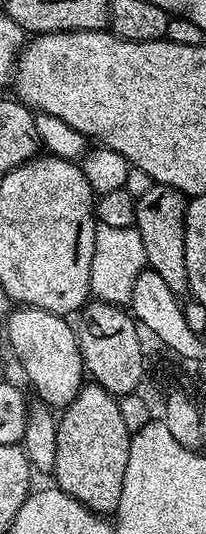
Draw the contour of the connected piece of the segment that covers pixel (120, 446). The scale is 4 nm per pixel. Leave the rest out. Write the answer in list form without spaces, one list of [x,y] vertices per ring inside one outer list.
[[[89,382],[80,388],[78,397],[63,408],[58,419],[55,486],[96,514],[111,516],[118,509],[122,494],[131,439],[132,433],[122,421],[117,396],[109,393],[105,387]]]

